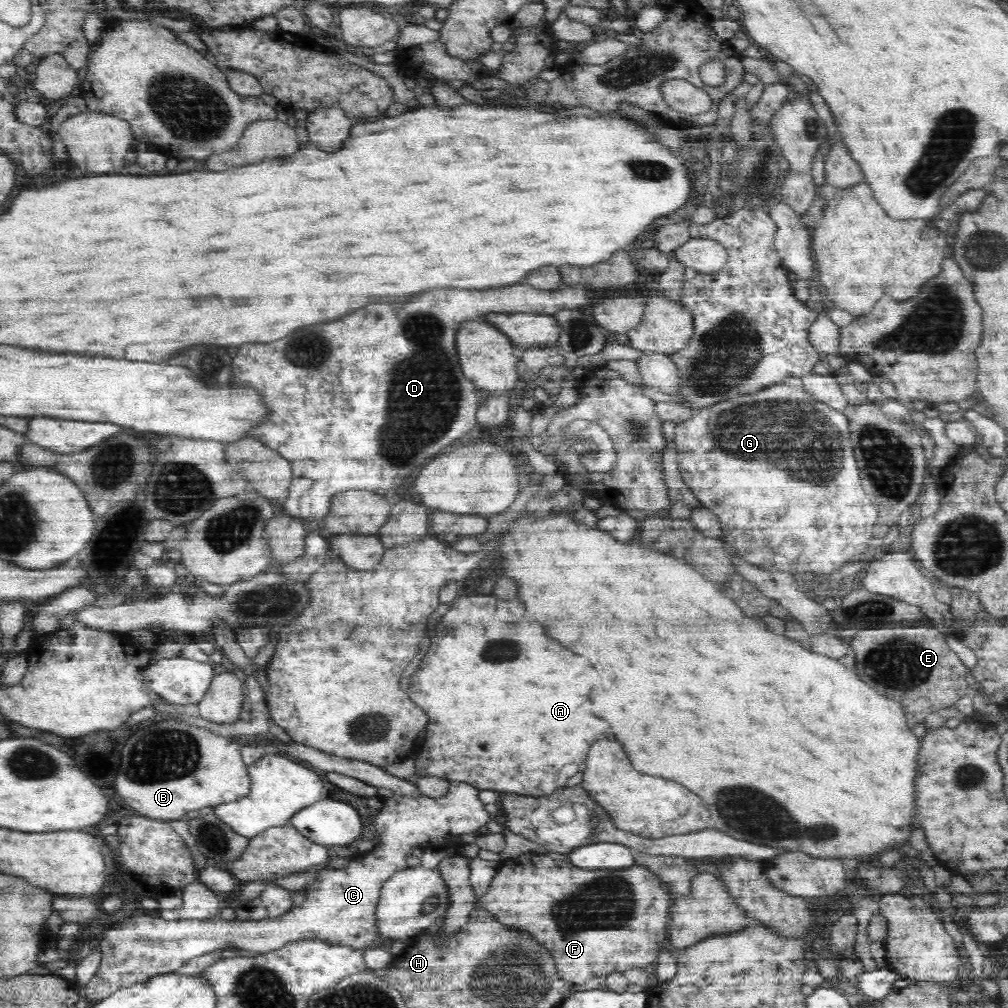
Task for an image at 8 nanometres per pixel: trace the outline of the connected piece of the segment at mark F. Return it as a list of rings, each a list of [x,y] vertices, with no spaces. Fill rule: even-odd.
[[[543,850],[540,853],[524,852],[515,858],[503,859],[502,865],[498,873],[493,877],[489,888],[477,898],[476,906],[487,913],[490,913],[496,921],[502,923],[508,929],[517,931],[522,930],[532,939],[536,940],[540,946],[544,946],[550,956],[552,956],[552,963],[556,969],[556,975],[560,980],[572,983],[573,985],[581,984],[593,976],[605,978],[612,973],[623,973],[630,968],[645,968],[652,962],[659,958],[662,952],[662,944],[666,940],[667,920],[668,920],[668,900],[673,896],[671,891],[666,889],[665,885],[661,883],[656,874],[653,874],[648,868],[642,865],[634,865],[625,868],[578,868],[574,866],[565,855],[551,854],[549,851]]]

